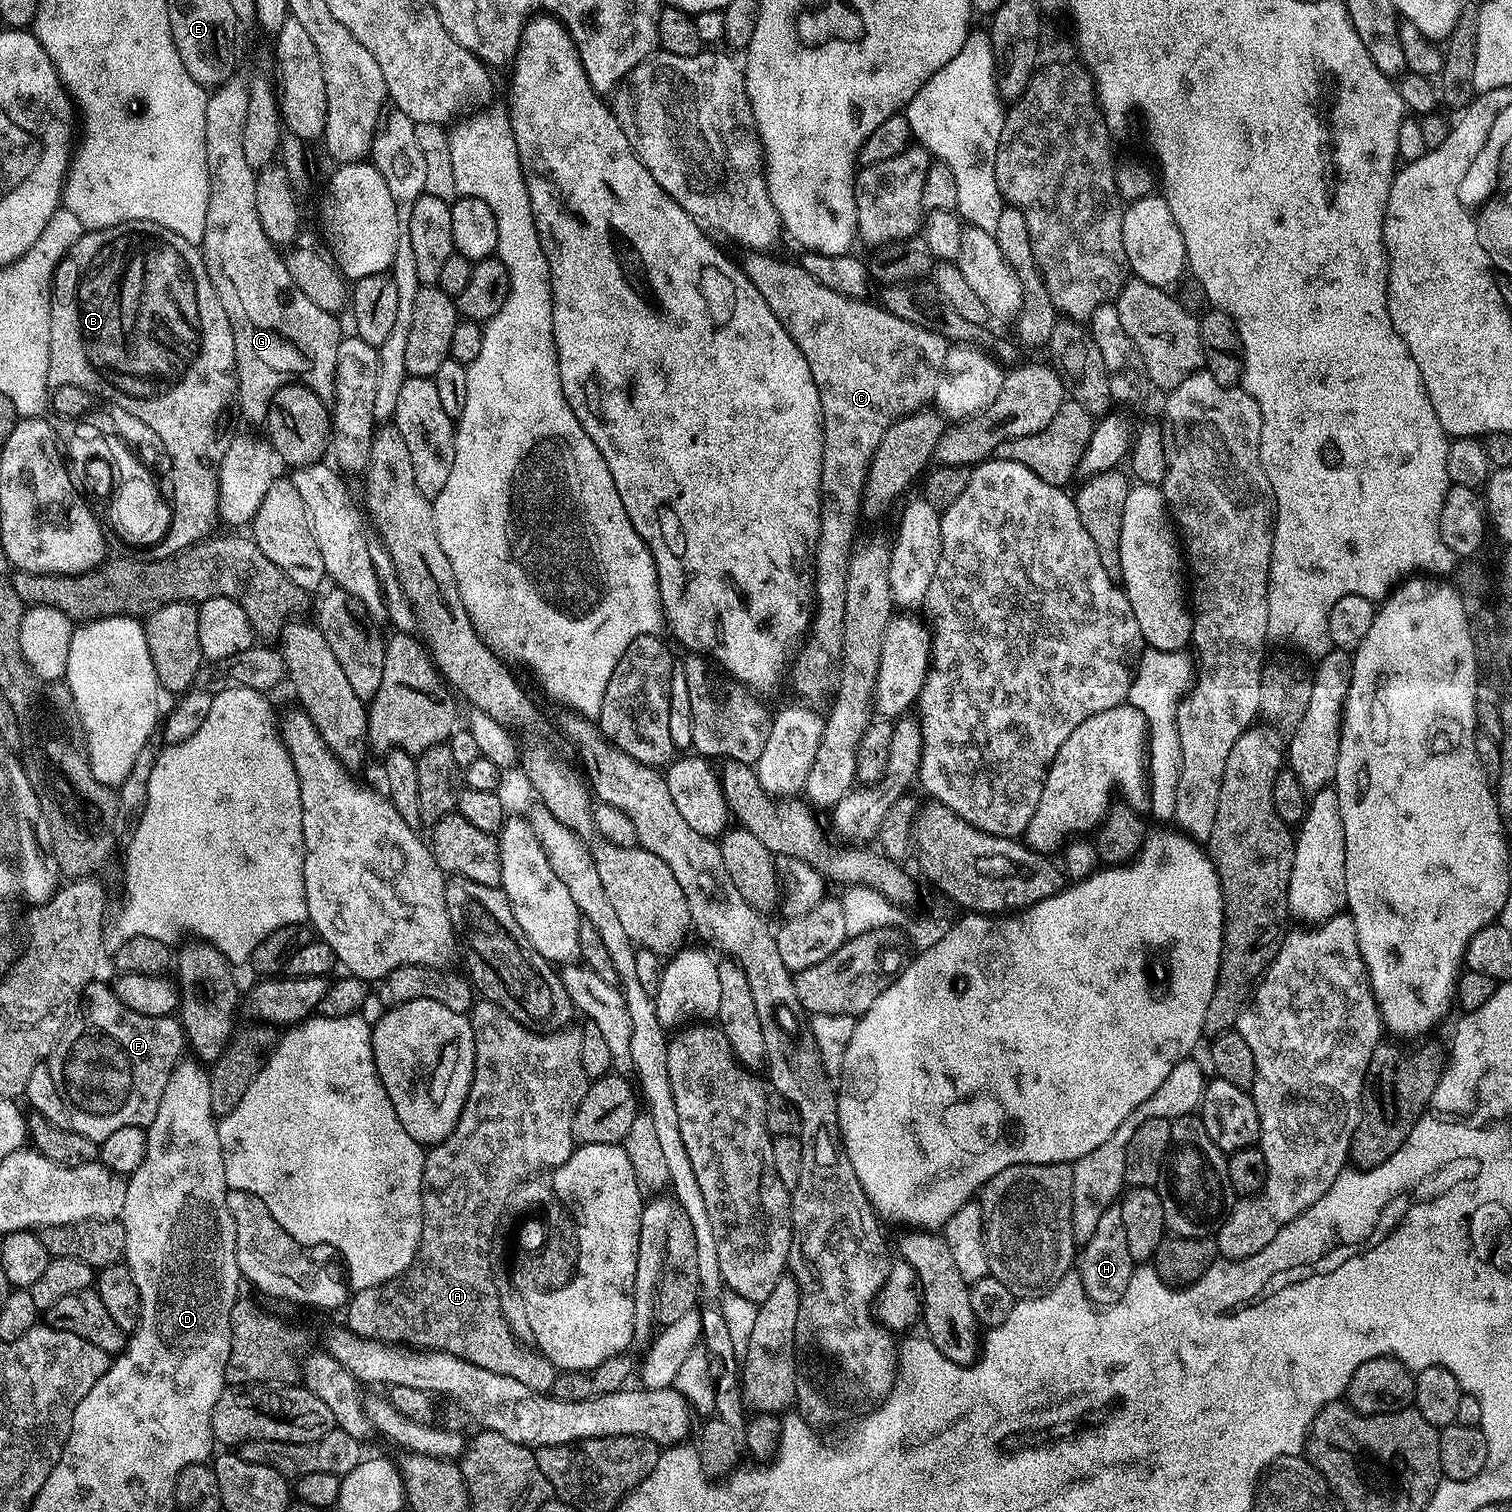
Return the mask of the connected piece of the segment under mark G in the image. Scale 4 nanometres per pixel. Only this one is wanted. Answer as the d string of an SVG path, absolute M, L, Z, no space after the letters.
M233 78L227 84L220 85L209 95L208 105L206 106L206 158L208 159L208 177L210 178L210 202L206 206L206 234L204 241L199 244L200 255L204 257L204 265L208 271L210 282L226 310L226 314L232 323L232 333L234 334L234 346L236 347L236 395L239 400L238 410L246 410L243 419L247 423L263 425L268 419L268 407L266 398L272 398L272 393L279 388L282 381L280 379L283 372L300 372L298 378L293 378L291 383L304 384L314 394L331 398L336 395L336 351L342 339L340 324L333 313L322 310L294 286L294 278L290 278L290 270L284 264L284 256L279 252L277 245L273 244L270 238L266 238L266 230L262 230L262 222L258 222L258 206L254 206L254 186L256 185L256 172L246 162L246 153L242 151L242 126L246 126L246 102L248 101L248 85L242 79Z

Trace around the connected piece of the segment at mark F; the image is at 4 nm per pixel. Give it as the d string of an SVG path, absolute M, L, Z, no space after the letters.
M93 982L86 986L78 1011L64 1025L60 1039L52 1047L46 1061L54 1078L54 1086L58 1086L62 1102L66 1102L72 1131L97 1142L110 1138L110 1134L114 1134L114 1130L122 1130L122 1126L144 1128L154 1122L158 1102L162 1102L171 1072L185 1055L184 1048L186 1050L184 1025L175 1015L138 1014L138 1010L130 1010L130 1006L123 1004L109 985L107 988L100 983Z

